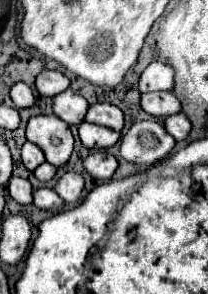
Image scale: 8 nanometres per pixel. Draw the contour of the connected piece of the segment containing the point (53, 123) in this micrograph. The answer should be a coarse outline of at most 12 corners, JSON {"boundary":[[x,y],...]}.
{"boundary":[[57,115],[31,117],[27,141],[55,167],[73,153],[69,125]]}

